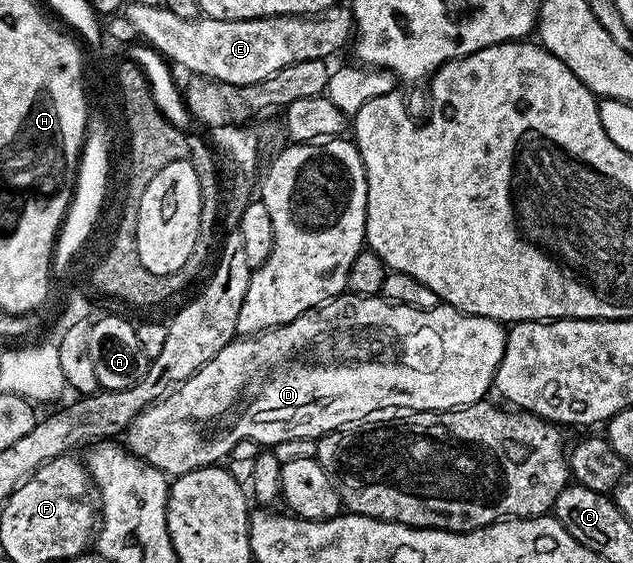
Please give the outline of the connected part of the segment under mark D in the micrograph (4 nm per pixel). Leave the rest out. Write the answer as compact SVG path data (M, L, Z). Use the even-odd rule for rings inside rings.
M342 293L328 303L322 303L319 307L312 307L304 311L295 321L284 323L278 327L272 327L270 331L263 331L260 335L252 337L237 337L227 344L207 365L203 365L194 375L187 377L174 387L165 398L158 403L152 403L145 408L139 417L124 432L123 439L133 454L139 456L144 463L149 463L155 469L165 472L166 476L176 477L194 471L200 467L211 467L222 462L221 458L232 456L235 445L244 439L255 441L258 445L276 445L283 441L295 441L296 439L318 440L321 436L332 431L342 430L350 425L356 425L366 417L373 417L376 411L384 407L405 407L406 412L411 411L452 411L459 407L466 407L472 403L482 402L485 395L494 386L499 361L505 352L506 324L491 317L479 317L478 315L464 315L459 309L448 305L438 305L431 309L419 309L408 307L398 303L390 303L388 299L382 299L376 295L354 295Z

